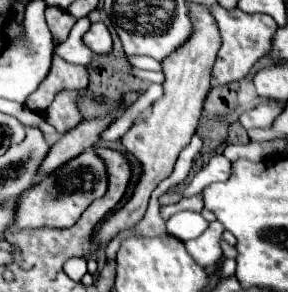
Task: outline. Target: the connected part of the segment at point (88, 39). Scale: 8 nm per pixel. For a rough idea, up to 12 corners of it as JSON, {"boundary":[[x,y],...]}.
{"boundary":[[95,22],[83,44],[95,54],[111,50],[111,34],[103,22]]}

